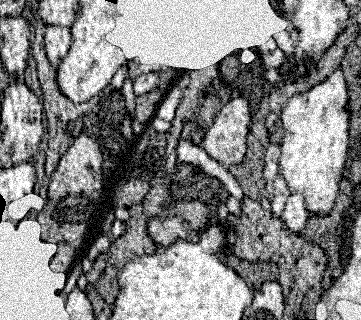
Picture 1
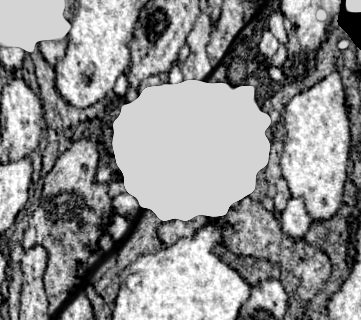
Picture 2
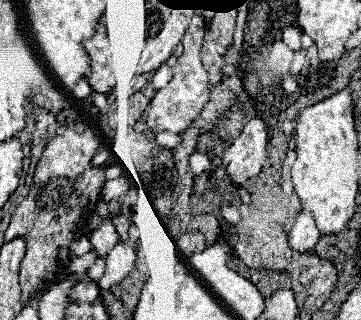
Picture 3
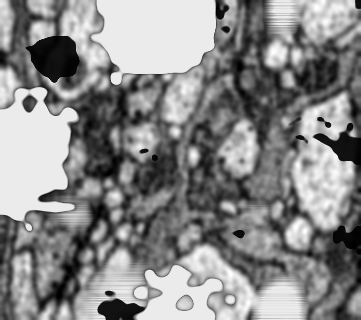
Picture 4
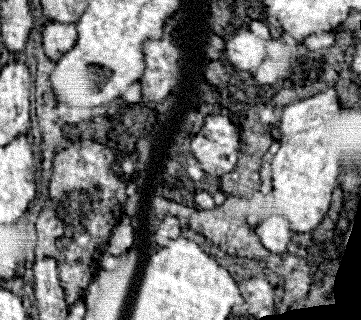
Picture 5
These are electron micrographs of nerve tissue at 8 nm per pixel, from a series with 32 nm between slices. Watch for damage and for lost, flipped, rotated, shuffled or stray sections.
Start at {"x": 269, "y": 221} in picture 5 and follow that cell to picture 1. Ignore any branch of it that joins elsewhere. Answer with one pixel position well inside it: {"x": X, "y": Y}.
{"x": 296, "y": 214}

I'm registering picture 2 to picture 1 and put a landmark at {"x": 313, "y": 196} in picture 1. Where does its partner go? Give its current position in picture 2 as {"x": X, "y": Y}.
{"x": 317, "y": 196}

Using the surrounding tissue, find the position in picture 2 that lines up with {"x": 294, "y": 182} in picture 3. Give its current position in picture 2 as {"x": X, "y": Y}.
{"x": 282, "y": 171}

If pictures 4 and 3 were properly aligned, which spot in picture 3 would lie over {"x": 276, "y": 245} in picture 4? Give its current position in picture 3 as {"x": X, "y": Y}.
{"x": 280, "y": 250}

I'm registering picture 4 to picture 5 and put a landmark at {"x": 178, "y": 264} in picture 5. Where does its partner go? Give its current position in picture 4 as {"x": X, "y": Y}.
{"x": 200, "y": 269}

